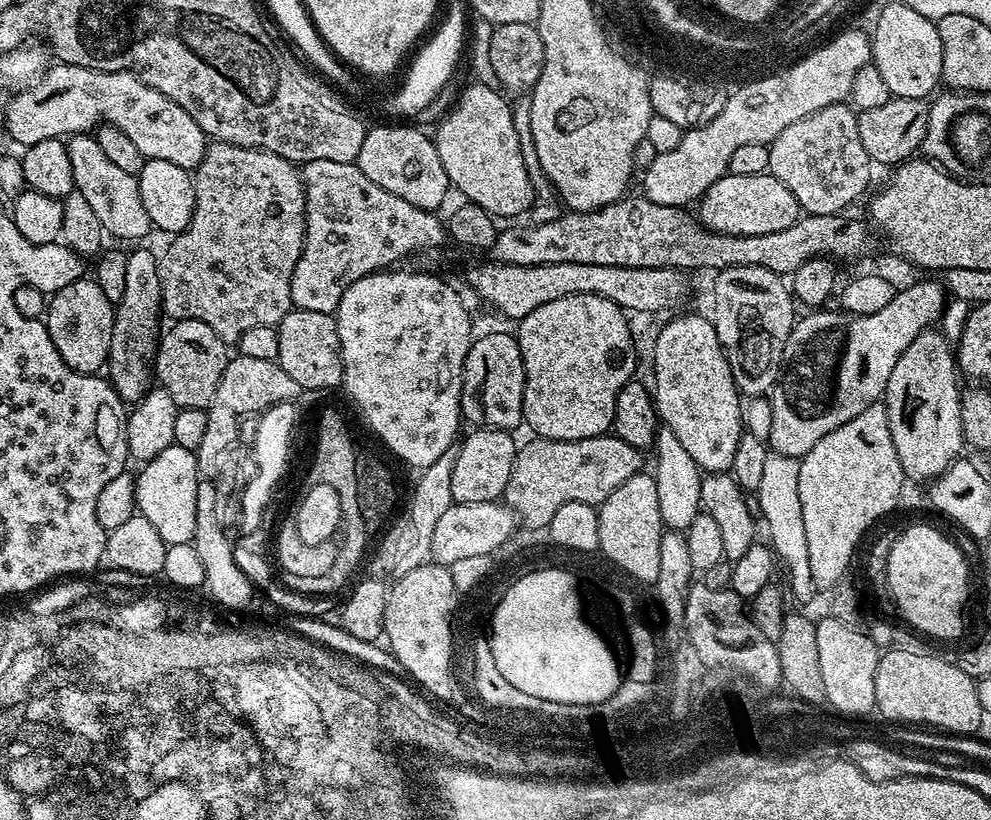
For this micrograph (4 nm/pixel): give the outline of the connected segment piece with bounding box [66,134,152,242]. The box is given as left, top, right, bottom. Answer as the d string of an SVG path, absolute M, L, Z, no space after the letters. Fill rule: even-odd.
M81 134L78 136L69 136L67 137L66 143L68 146L68 157L70 158L70 170L74 170L74 182L76 183L75 191L80 192L82 194L82 198L86 198L86 203L88 203L90 207L93 208L94 214L98 218L98 222L102 222L105 233L107 233L109 237L117 236L117 238L120 240L136 240L132 242L141 241L138 239L146 237L148 232L150 233L152 227L149 222L149 215L146 214L146 206L144 206L142 203L141 192L138 190L138 178L127 174L126 170L121 170L121 168L118 167L115 162L110 162L110 158L106 158L106 154L102 154L102 146L98 146L95 135Z

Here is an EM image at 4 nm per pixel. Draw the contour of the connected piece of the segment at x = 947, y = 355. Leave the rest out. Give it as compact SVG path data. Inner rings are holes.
M937 330L918 334L902 358L894 366L894 371L886 382L882 397L888 412L890 438L894 450L898 452L898 462L909 481L931 482L961 459L965 451L962 434L961 385L956 385L958 377L957 357L953 345Z

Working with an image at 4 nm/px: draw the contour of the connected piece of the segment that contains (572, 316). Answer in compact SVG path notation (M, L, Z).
M570 294L566 298L558 298L558 302L546 302L538 306L524 319L519 321L520 332L515 333L516 340L520 343L520 353L524 363L524 424L532 427L537 437L542 440L581 440L605 435L612 428L612 419L616 409L616 396L620 388L626 386L633 379L636 368L636 352L632 349L632 328L628 325L629 317L625 309L619 308L610 298L602 298L598 294Z

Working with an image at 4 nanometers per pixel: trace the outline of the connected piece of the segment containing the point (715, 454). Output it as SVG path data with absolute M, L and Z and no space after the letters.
M707 315L674 317L652 344L652 368L656 371L654 399L659 423L674 432L683 449L705 473L727 473L734 462L734 450L738 450L738 438L746 430L746 412L742 404L740 408L742 394L730 374L730 366L711 319Z

